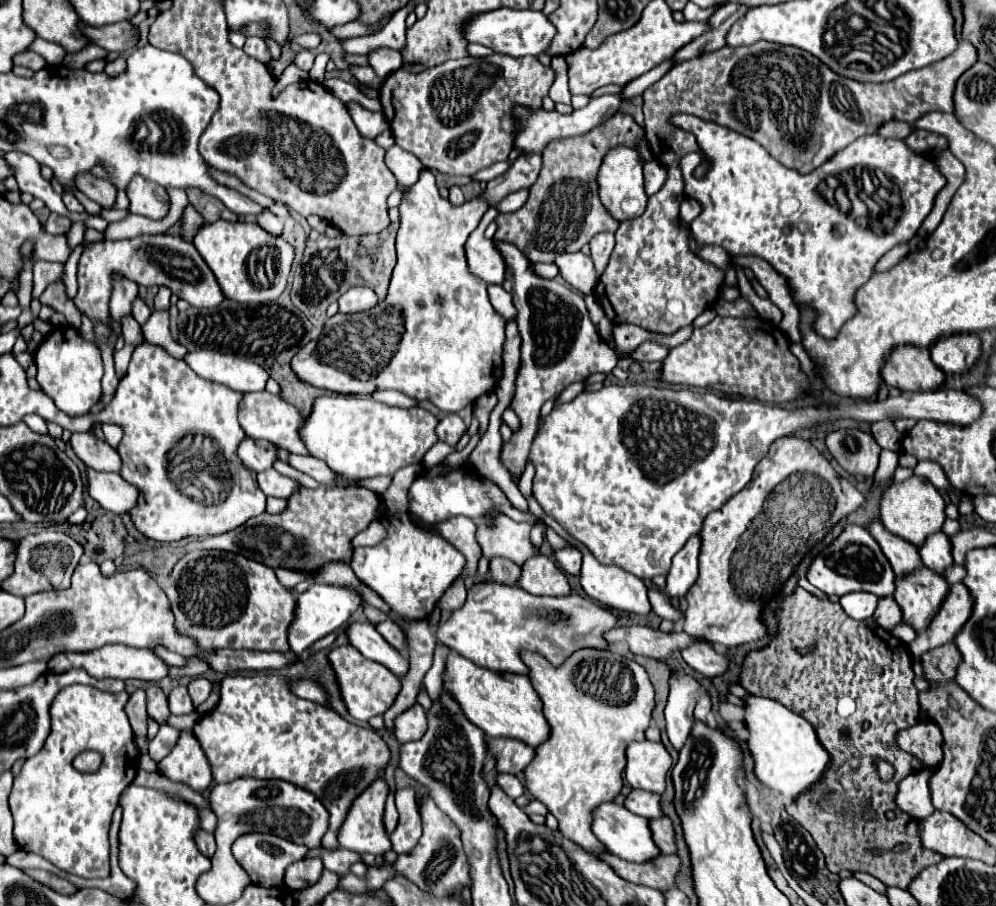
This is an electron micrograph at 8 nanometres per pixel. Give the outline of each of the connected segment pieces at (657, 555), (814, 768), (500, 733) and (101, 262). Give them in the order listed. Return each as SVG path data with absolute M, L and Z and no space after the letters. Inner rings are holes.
M612 384L598 392L582 392L574 400L554 406L552 412L538 422L538 432L530 448L530 462L536 470L532 496L542 510L574 540L586 546L600 564L620 566L642 580L652 580L658 574L668 574L674 554L682 550L690 534L702 530L704 518L712 510L722 508L724 502L750 482L754 466L768 454L770 444L778 438L838 420L878 422L886 418L926 418L966 426L974 422L980 412L980 402L964 390L902 392L896 398L860 400L834 408L802 406L784 410L750 400L720 398L712 392L700 394L646 384Z
M746 696L744 710L744 724L748 730L746 746L754 758L754 774L764 786L794 800L802 790L818 782L828 766L828 754L818 744L812 724L780 702L762 696Z
M450 652L446 656L442 684L458 702L462 714L490 738L514 738L538 746L538 742L544 742L546 734L550 734L550 728L542 718L542 704L538 702L538 694L534 694L528 676L492 672Z
M144 234L130 240L114 240L114 242L92 242L84 244L84 252L78 262L78 294L74 298L74 306L80 310L80 314L88 316L92 322L102 322L112 330L110 340L100 342L98 348L102 352L106 374L102 378L102 397L100 402L106 407L114 396L114 390L118 386L118 376L114 372L114 346L118 340L118 332L114 330L110 322L110 296L112 296L112 278L124 276L138 286L152 288L152 286L166 286L176 294L178 298L186 300L190 306L196 308L214 308L224 300L224 294L218 290L218 282L214 274L210 274L210 268L198 254L198 250L184 242L178 236L170 234Z

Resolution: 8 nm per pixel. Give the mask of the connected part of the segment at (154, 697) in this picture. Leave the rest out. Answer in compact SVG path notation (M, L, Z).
M148 686L148 688L146 688L146 712L148 712L148 716L154 718L160 726L166 724L166 720L170 718L166 694L164 694L158 686Z

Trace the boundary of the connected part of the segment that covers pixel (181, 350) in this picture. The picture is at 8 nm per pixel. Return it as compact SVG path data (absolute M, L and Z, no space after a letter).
M152 314L150 320L142 326L144 332L144 340L150 344L160 344L160 348L164 348L168 354L172 354L174 358L184 358L186 348L180 346L178 342L172 340L170 336L170 320L168 314Z

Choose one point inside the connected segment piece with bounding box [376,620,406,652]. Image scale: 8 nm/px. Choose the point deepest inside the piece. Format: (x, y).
(390, 633)

